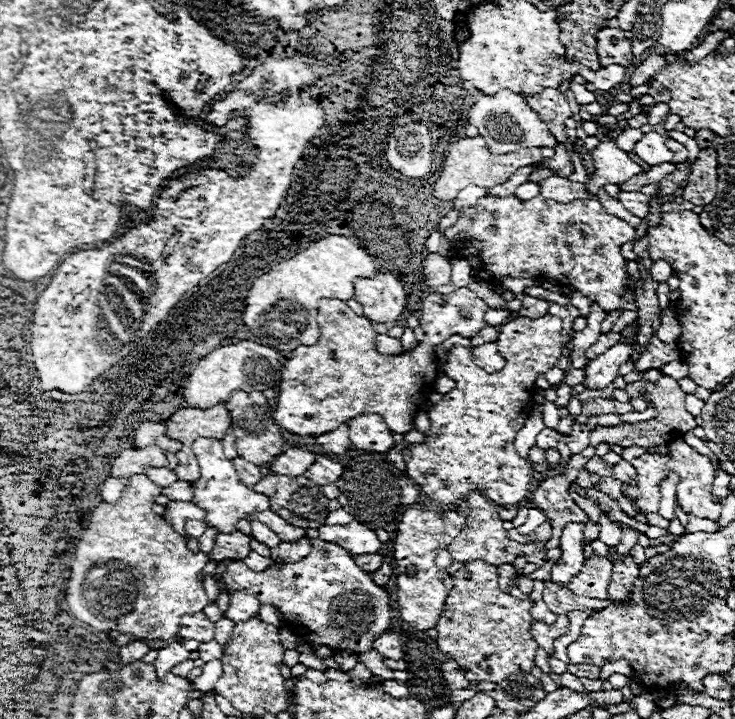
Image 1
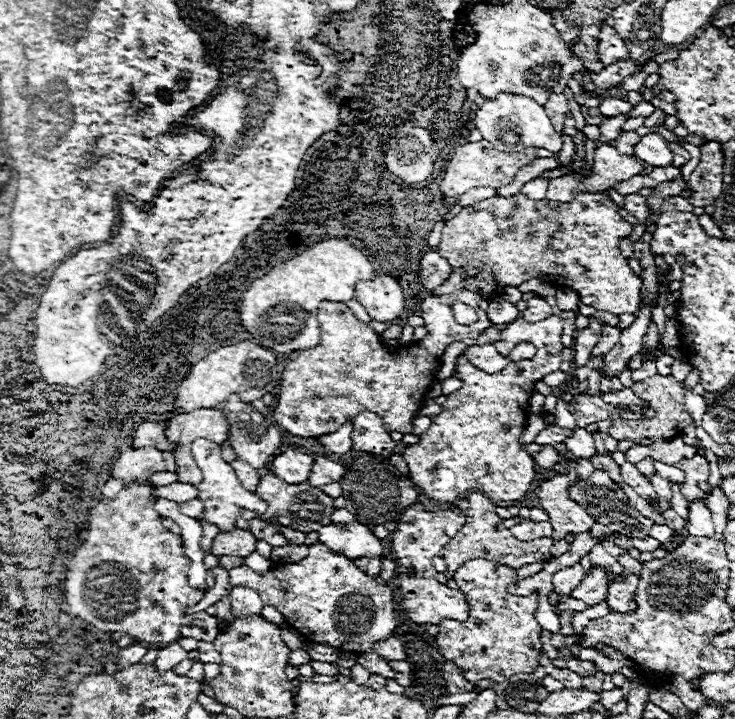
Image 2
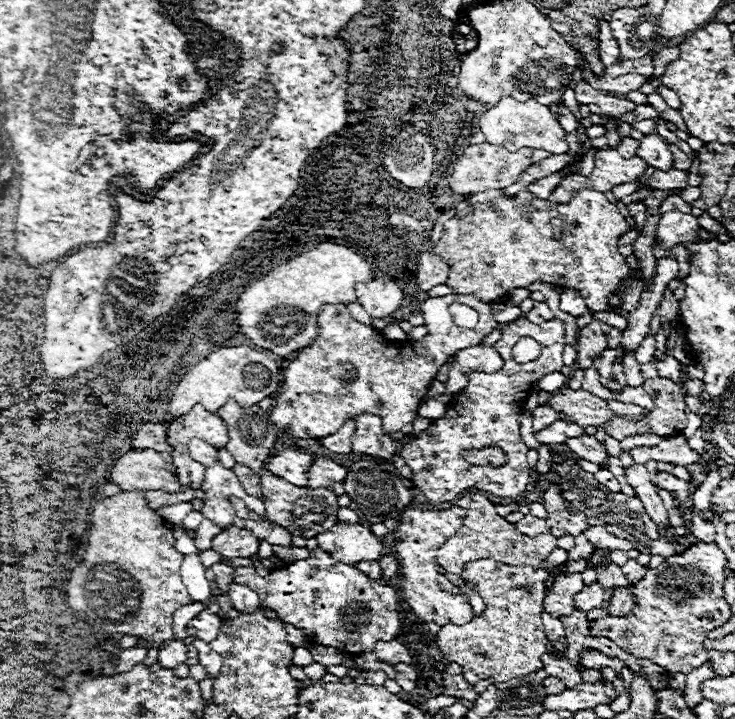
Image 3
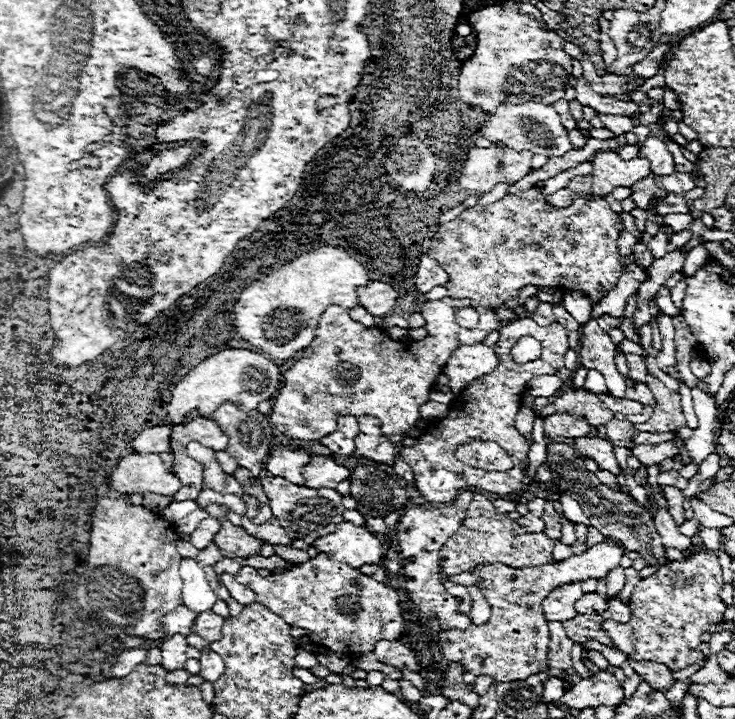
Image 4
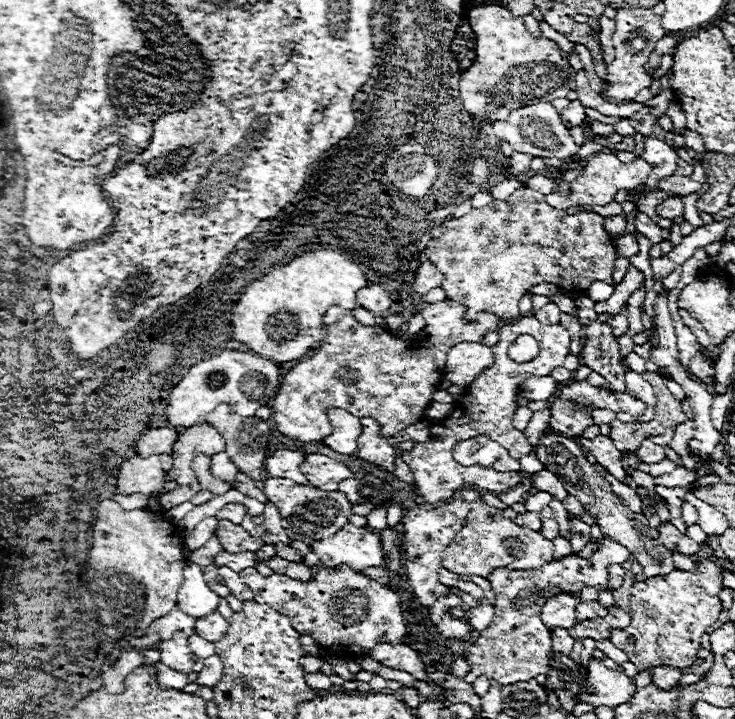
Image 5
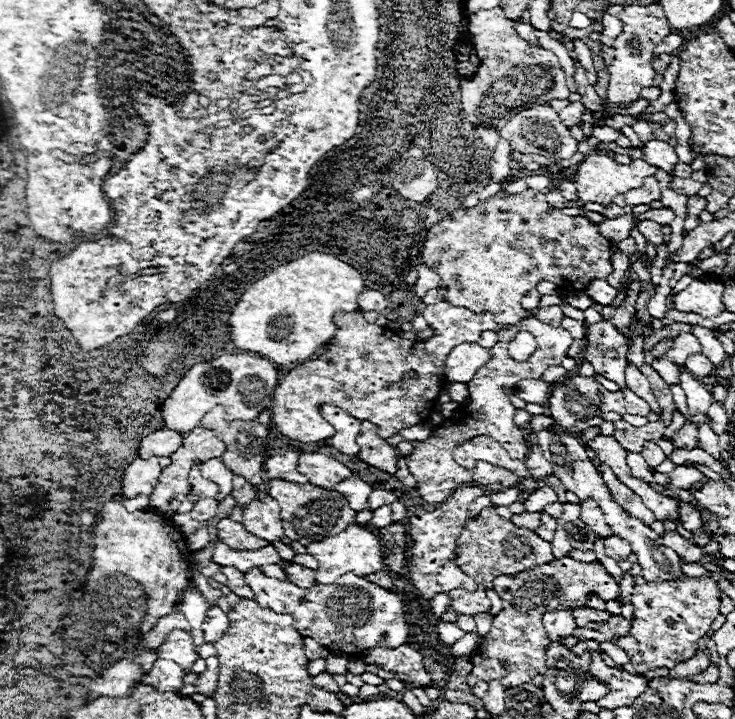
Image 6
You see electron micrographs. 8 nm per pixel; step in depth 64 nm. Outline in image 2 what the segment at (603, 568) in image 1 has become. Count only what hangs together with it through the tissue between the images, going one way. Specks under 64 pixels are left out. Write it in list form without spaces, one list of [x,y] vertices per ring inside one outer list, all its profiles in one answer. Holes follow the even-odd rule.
[[[594,568],[592,574],[584,576],[582,584],[580,584],[578,588],[572,590],[572,596],[574,596],[576,600],[586,602],[588,606],[606,602],[606,596],[608,596],[608,582],[606,582],[606,574],[604,574],[604,570]]]

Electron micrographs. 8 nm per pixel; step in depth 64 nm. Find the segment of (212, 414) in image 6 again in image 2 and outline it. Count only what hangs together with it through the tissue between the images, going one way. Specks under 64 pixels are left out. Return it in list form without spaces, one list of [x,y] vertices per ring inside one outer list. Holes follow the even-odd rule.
[[[232,394],[224,404],[224,414],[228,418],[228,440],[236,452],[236,458],[248,462],[250,466],[264,468],[266,462],[272,460],[272,456],[276,454],[276,450],[282,444],[282,434],[276,426],[276,422],[272,420],[272,412],[268,406],[264,406],[262,400],[254,400],[250,404],[244,404],[236,394]]]

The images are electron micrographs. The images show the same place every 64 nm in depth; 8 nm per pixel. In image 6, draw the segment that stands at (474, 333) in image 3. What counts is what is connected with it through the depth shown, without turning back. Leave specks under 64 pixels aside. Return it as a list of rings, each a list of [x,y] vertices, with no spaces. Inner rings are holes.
[[[444,300],[426,306],[422,316],[434,330],[434,338],[412,342],[406,348],[406,356],[400,356],[400,352],[394,352],[394,340],[390,340],[386,328],[366,322],[358,310],[346,314],[338,312],[334,316],[338,330],[330,340],[328,350],[320,358],[306,360],[290,370],[276,386],[272,422],[284,436],[306,444],[326,440],[334,434],[334,428],[320,414],[320,406],[324,404],[340,406],[346,414],[376,424],[378,434],[384,440],[404,428],[422,424],[434,412],[438,394],[444,388],[444,360],[452,346],[476,343],[484,330],[500,330],[490,312],[472,312]]]

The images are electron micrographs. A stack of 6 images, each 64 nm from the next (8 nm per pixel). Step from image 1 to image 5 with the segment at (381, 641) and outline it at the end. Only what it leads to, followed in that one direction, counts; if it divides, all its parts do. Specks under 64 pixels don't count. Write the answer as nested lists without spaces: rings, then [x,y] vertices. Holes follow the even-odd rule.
[[[376,644],[368,652],[368,656],[374,658],[376,662],[388,666],[388,668],[410,672],[416,680],[422,680],[422,682],[428,680],[424,664],[420,660],[420,654],[416,650],[412,650],[408,644],[392,644],[392,646]]]

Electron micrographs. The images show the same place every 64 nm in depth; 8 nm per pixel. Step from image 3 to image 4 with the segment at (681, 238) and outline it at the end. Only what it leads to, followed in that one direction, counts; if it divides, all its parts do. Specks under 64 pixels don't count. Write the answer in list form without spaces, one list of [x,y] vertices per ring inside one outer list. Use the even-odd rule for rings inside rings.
[[[668,214],[668,216],[664,216],[664,222],[666,222],[668,226],[672,226],[674,232],[680,232],[680,230],[690,228],[692,216],[690,216],[690,214]]]

